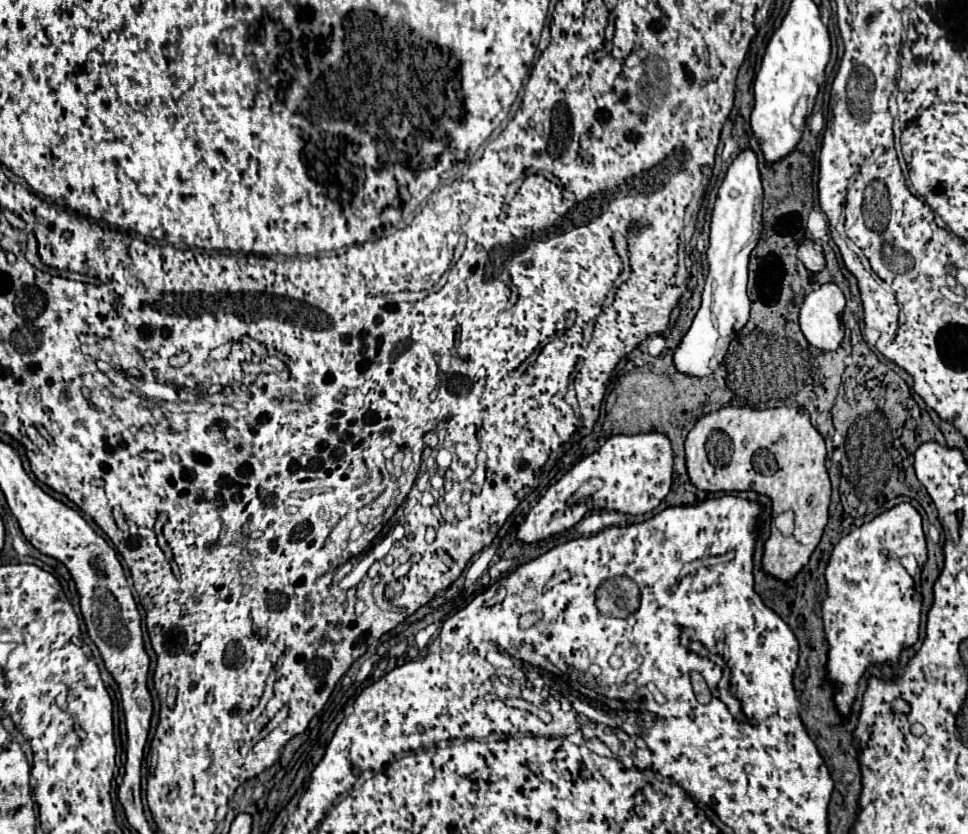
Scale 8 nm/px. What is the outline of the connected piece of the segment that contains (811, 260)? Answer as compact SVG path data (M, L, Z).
M804 240L798 248L798 260L806 266L808 272L816 274L820 270L824 270L826 260L824 260L824 252L816 248L816 244L812 240Z

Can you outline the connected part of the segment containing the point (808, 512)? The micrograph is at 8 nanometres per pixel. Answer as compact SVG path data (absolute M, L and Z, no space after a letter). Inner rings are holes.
M722 406L722 410L702 416L686 438L686 466L690 480L700 490L710 492L742 492L754 490L766 494L772 500L774 512L794 512L796 528L792 536L782 536L778 530L772 530L770 538L764 544L764 572L780 580L792 580L806 564L814 548L822 538L822 530L828 522L830 506L830 476L826 470L826 444L822 434L812 426L810 414L802 408L768 408L756 410L750 406Z

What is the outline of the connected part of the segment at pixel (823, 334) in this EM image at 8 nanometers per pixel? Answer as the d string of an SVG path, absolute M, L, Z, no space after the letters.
M830 282L810 292L800 308L800 328L806 340L820 350L836 350L844 338L844 294Z

